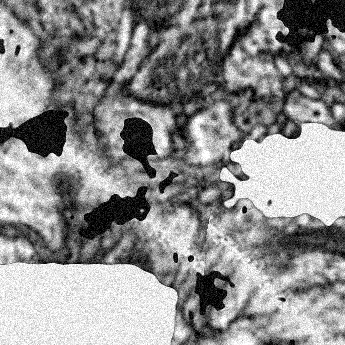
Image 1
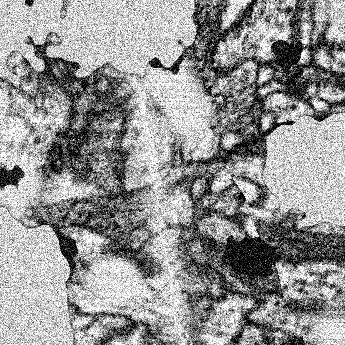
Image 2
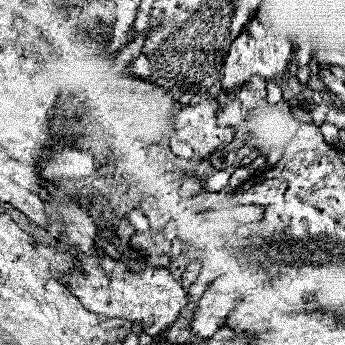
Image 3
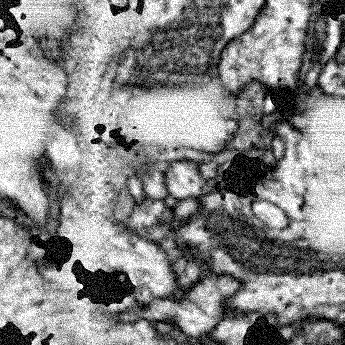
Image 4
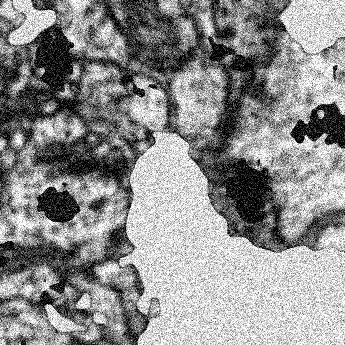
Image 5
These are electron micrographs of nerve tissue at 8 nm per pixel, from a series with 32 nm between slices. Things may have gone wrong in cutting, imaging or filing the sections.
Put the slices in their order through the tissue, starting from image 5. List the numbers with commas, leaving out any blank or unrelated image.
5, 1, 3, 2, 4

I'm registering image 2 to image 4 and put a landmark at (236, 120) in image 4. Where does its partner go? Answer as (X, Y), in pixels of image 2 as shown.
(223, 96)

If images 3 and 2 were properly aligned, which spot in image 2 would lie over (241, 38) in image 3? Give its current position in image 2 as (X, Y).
(231, 30)

